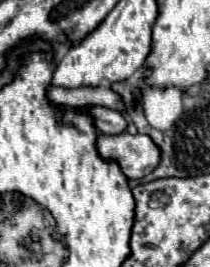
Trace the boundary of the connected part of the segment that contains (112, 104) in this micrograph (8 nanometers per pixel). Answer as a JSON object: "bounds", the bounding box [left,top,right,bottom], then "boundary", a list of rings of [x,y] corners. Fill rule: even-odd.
{"bounds":[47,84,123,110],"boundary":[[[99,84],[99,88],[75,88],[75,90],[65,90],[65,88],[47,88],[47,100],[53,104],[69,104],[69,106],[105,106],[105,108],[115,108],[123,110],[123,104],[119,96],[111,90],[109,84]]]}

